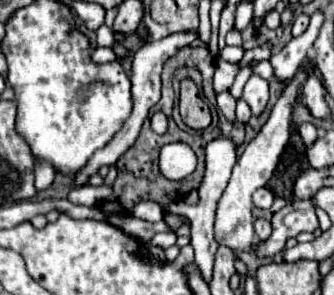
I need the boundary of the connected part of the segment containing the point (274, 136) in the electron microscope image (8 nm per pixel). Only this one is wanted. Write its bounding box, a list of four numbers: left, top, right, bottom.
[215,59,315,251]

